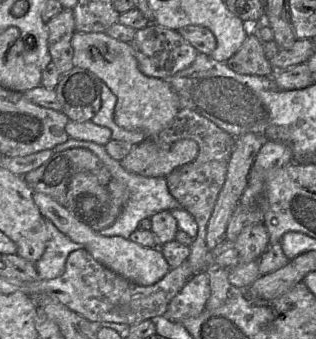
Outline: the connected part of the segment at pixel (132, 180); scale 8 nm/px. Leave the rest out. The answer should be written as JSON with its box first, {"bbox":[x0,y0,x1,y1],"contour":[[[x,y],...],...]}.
{"bbox":[54,139,179,238],"contour":[[[69,139],[67,142],[54,147],[54,153],[60,153],[68,149],[86,148],[93,152],[104,166],[109,170],[111,176],[126,184],[128,189],[128,199],[123,206],[123,209],[115,220],[115,222],[102,230],[99,233],[103,236],[120,236],[123,238],[129,238],[130,235],[137,230],[138,224],[141,220],[151,218],[154,214],[164,211],[173,210],[179,208],[179,203],[174,199],[168,189],[166,177],[144,177],[131,172],[126,171],[120,164],[120,161],[111,158],[105,150],[105,145],[98,145],[94,142]]]}

